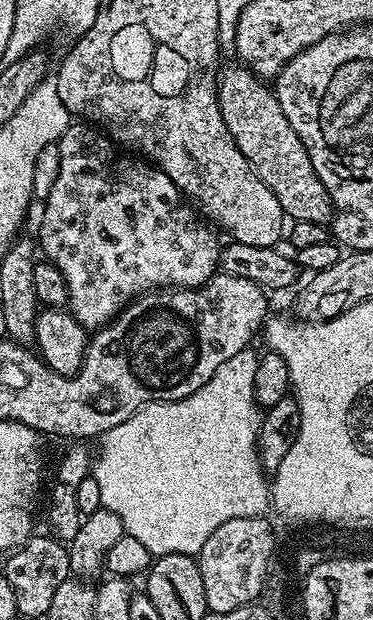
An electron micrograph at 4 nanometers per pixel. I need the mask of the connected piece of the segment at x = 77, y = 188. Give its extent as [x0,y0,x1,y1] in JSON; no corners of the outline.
[39,123,222,330]

